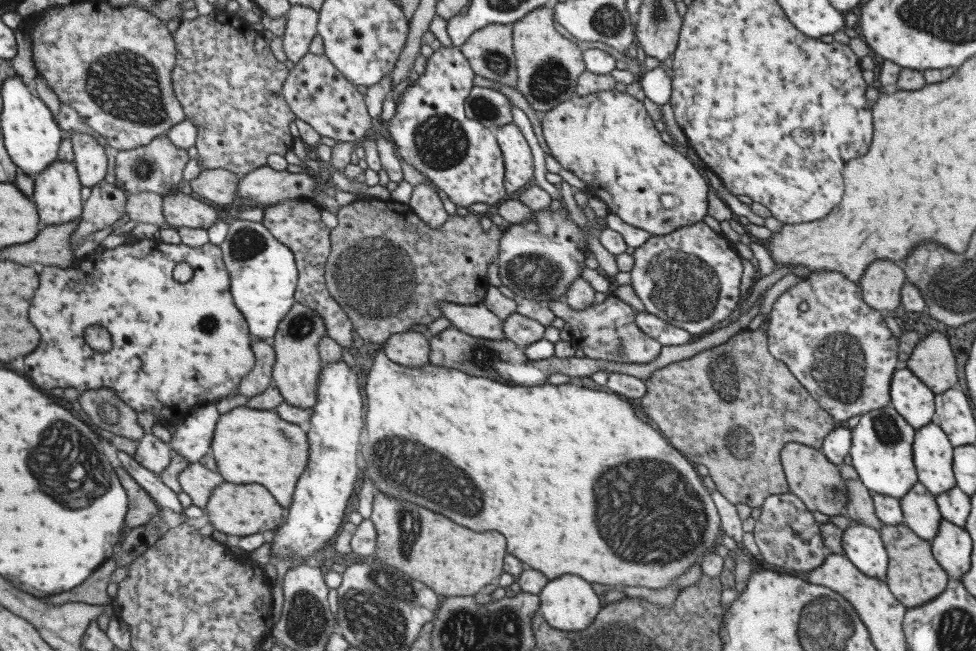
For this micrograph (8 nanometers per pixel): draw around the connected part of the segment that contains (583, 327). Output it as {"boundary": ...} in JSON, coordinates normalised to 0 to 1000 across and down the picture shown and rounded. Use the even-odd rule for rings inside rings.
{"boundary":[[[630,455],[621,456],[616,465],[595,478],[588,478],[578,465],[577,459],[560,461],[558,469],[566,476],[569,487],[575,488],[583,499],[586,525],[595,535],[601,550],[621,553],[636,565],[648,558],[667,556],[676,542],[678,531],[651,501],[651,476]]]}

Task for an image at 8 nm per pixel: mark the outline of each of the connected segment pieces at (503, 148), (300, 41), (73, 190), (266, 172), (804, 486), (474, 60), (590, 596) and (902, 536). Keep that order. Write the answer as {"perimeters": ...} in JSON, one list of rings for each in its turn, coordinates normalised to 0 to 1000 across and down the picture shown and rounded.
{"perimeters":[[[[518,189],[504,201],[516,252],[515,287],[518,298],[524,298],[546,276],[544,233],[528,190]]],[[[297,8],[288,55],[290,83],[294,94],[304,97],[315,84],[317,66],[324,54],[326,17],[316,9]]],[[[56,244],[50,255],[34,270],[34,310],[40,335],[39,349],[65,344],[76,339],[82,332],[85,310],[81,303],[81,272],[74,249]]],[[[272,252],[253,267],[243,269],[243,293],[241,293],[241,300],[276,315],[300,304],[319,307],[321,290],[321,276],[317,273],[317,269],[310,264],[296,266],[293,261],[280,261]]],[[[816,679],[804,680],[799,691],[798,704],[808,756],[818,762],[827,783],[837,783],[847,793],[864,790],[869,765],[867,737],[862,734],[860,727],[861,716],[847,707],[839,690]]],[[[525,35],[500,37],[488,46],[470,77],[486,115],[529,137]]],[[[579,882],[561,891],[552,909],[550,943],[565,963],[574,969],[594,969],[601,965],[617,931],[616,917],[609,912],[606,896],[595,891],[593,885]]],[[[925,805],[907,808],[901,814],[902,829],[909,851],[909,876],[905,888],[913,916],[929,935],[945,929],[959,919],[971,896],[971,882],[954,854],[953,833],[940,826],[934,814]]]]}

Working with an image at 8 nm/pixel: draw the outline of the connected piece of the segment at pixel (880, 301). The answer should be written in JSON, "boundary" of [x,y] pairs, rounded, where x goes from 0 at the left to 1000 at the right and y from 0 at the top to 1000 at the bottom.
{"boundary":[[[897,399],[882,422],[881,447],[884,464],[906,482],[912,482],[922,470],[922,442],[926,418],[909,399]]]}

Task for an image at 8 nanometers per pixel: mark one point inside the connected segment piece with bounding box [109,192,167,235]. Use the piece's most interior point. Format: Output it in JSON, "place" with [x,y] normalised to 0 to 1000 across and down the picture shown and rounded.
{"place":[148,318]}

